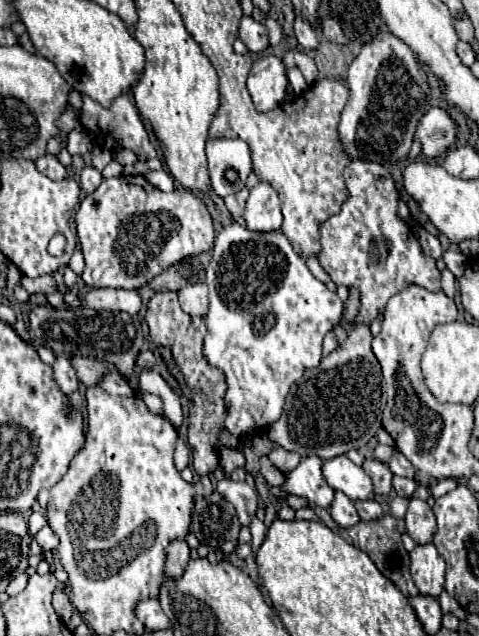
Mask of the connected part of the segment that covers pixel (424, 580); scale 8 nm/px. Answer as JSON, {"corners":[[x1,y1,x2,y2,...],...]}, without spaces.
{"corners":[[434,543,416,545,410,553,410,573,422,595,438,597,444,587,446,563,438,555]]}

